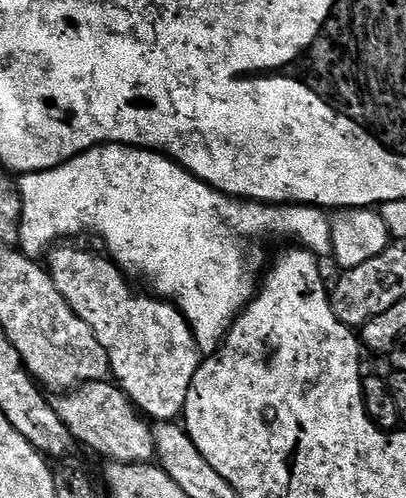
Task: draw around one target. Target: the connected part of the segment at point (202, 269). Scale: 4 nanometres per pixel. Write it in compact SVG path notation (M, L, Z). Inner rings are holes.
M108 143L100 147L93 147L91 151L80 153L72 157L66 163L54 167L51 171L37 171L31 175L21 176L16 183L19 197L22 199L22 223L19 225L18 243L22 254L31 257L42 257L47 254L48 249L53 248L59 241L66 241L69 235L82 235L87 231L88 234L98 234L102 238L105 254L119 264L123 271L131 276L143 275L151 292L157 298L167 300L180 309L180 313L190 323L192 333L198 342L199 352L203 356L213 355L222 346L222 340L230 332L230 327L234 320L245 311L251 299L254 298L259 286L260 276L267 266L266 255L257 247L257 243L262 243L265 239L294 239L297 246L310 251L319 257L325 257L330 250L334 249L334 255L341 264L343 270L350 270L356 265L363 264L364 261L371 260L378 256L386 247L390 245L390 236L387 233L387 226L379 212L369 208L349 208L335 212L331 225L330 219L325 210L320 207L307 207L305 205L275 205L272 203L255 203L244 199L236 199L217 191L215 187L210 187L204 181L200 181L190 171L184 170L179 163L173 159L160 157L159 152L147 151L144 147L125 147L122 143Z

